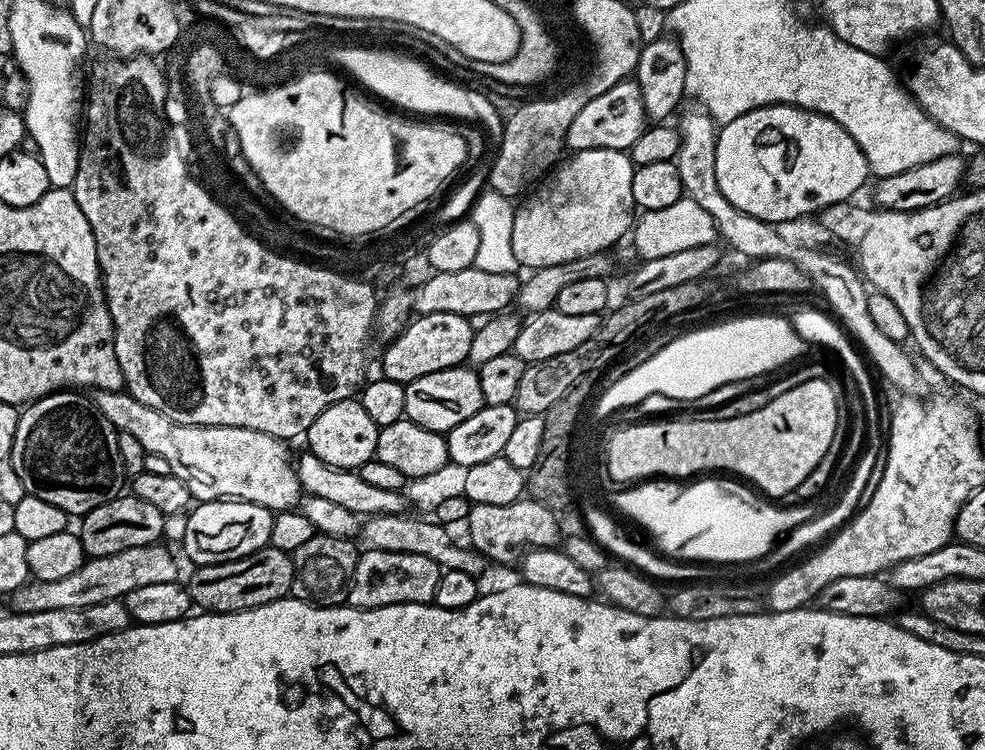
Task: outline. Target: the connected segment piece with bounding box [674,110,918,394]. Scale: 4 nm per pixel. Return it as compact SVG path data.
M681 111L679 113L679 116L681 115L680 124L678 123L680 149L674 163L678 170L678 178L682 178L684 196L698 202L698 206L702 206L702 210L706 210L706 214L710 214L710 218L714 218L714 226L719 239L725 245L728 243L734 251L748 256L749 261L786 258L798 265L803 272L808 273L812 277L813 285L824 291L824 296L828 299L829 304L827 307L835 313L839 323L851 333L855 343L866 353L871 367L877 373L880 371L894 387L901 388L904 394L911 393L908 391L915 386L916 380L918 381L916 363L913 357L910 358L904 353L905 345L903 343L886 338L886 334L882 334L882 330L878 330L878 326L874 326L868 309L869 289L859 271L851 263L848 265L846 261L839 260L838 257L831 256L828 252L819 252L816 248L807 248L804 244L795 244L794 241L787 240L780 233L783 231L777 225L754 218L730 203L726 194L722 194L722 190L718 190L716 171L714 170L718 125L707 112L695 111Z

